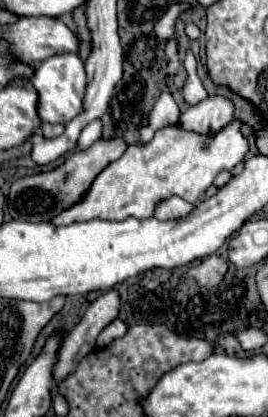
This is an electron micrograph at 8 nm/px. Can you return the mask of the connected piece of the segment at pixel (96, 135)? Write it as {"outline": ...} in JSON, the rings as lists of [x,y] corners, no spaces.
{"outline":[[[96,119],[96,121],[92,121],[90,125],[86,125],[86,129],[82,131],[82,135],[80,135],[80,139],[78,139],[80,149],[88,149],[90,145],[94,145],[94,143],[100,139],[100,135],[102,135],[102,121]]]}

